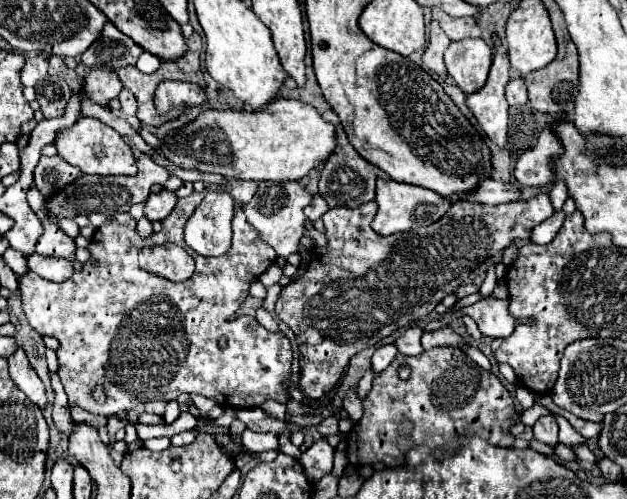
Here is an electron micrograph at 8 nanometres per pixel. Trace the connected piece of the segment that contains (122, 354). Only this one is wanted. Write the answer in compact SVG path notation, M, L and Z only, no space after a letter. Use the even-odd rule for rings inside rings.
M231 181L233 199L237 201L237 213L233 215L233 243L231 249L221 257L201 257L183 241L183 227L185 221L193 215L195 207L205 197L203 193L191 193L177 201L173 213L161 221L163 229L153 233L151 237L143 239L137 233L135 219L129 213L117 213L111 221L103 223L91 243L91 259L83 265L83 271L75 271L71 279L63 283L53 283L39 277L33 271L27 271L21 277L21 299L23 311L29 319L29 325L39 331L41 335L55 337L61 345L57 349L59 357L59 377L69 397L69 405L79 405L81 409L93 415L121 415L127 409L133 409L139 403L147 401L171 401L177 399L181 393L199 393L217 401L221 407L235 407L235 409L255 409L261 407L267 399L287 403L289 391L287 381L291 375L291 343L283 333L271 333L261 327L253 317L237 317L229 319L243 299L249 295L249 285L255 281L273 261L277 261L277 253L271 245L265 245L261 233L247 223L243 213L243 205L251 201L253 193L257 191L255 181ZM157 243L177 243L187 249L189 255L197 259L195 273L181 283L169 281L161 275L153 275L137 265L137 249L143 245L157 245ZM225 337L225 349L219 347L219 339ZM101 385L105 389L107 401L97 405L91 399L91 389Z

